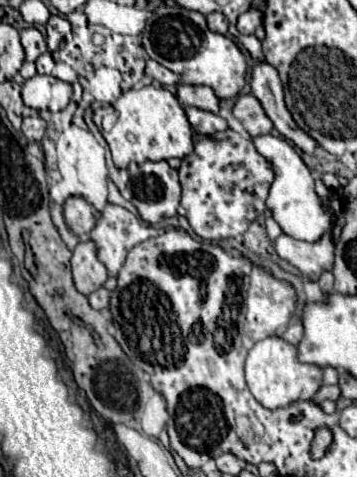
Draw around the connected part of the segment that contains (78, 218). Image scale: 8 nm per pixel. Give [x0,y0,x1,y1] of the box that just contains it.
[64,196,100,236]

